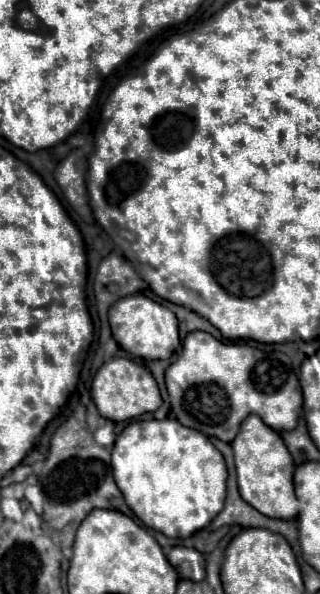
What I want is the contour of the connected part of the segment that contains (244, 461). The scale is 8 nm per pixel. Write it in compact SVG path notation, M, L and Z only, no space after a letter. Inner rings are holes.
M249 415L237 433L237 437L231 443L235 453L235 465L237 465L237 481L239 481L239 493L241 497L255 507L259 513L275 519L287 519L293 521L299 513L299 501L295 497L293 489L293 459L277 431L267 427L261 417Z

